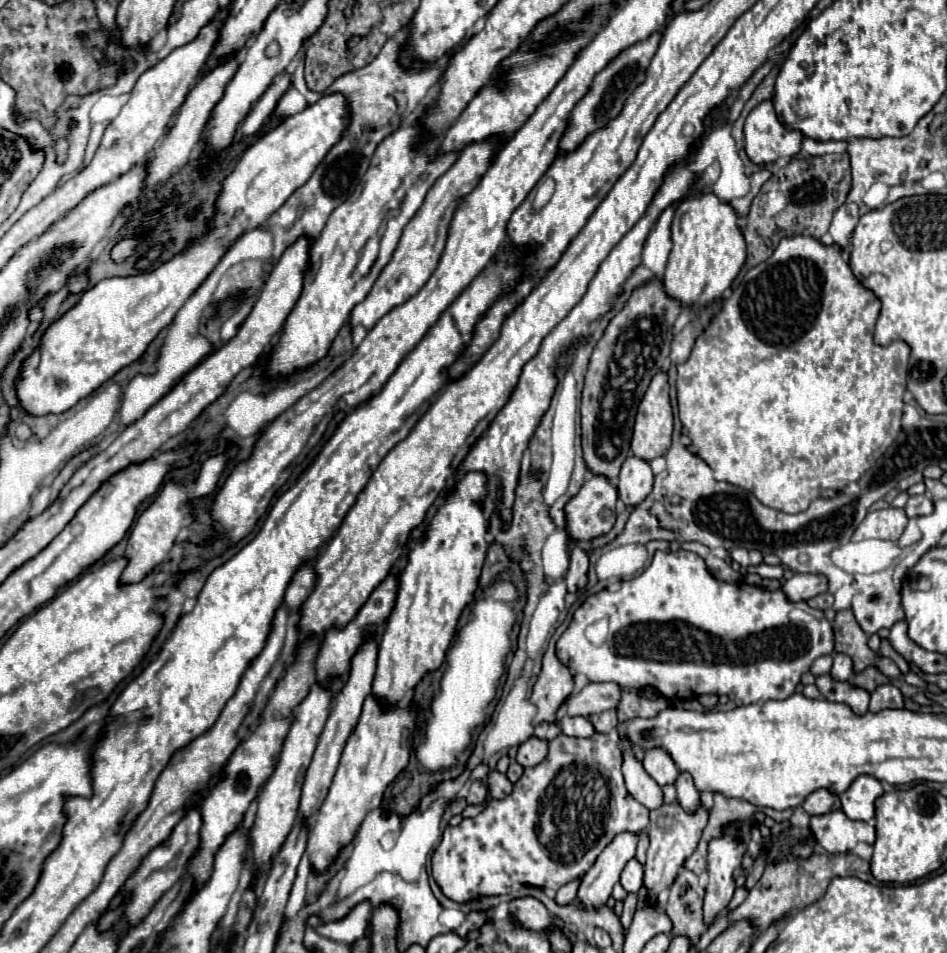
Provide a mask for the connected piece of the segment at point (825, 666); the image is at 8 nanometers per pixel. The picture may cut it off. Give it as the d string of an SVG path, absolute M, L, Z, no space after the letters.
M820 656L818 660L814 660L810 672L814 676L822 676L822 674L828 674L830 668L832 668L832 656Z

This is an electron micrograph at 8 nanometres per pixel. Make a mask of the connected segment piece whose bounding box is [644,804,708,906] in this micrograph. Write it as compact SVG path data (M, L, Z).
M664 804L658 810L652 810L650 818L650 848L648 848L648 860L644 864L644 884L650 888L650 904L658 904L658 896L664 888L670 888L674 884L678 870L684 866L686 858L696 850L702 830L708 820L708 812L700 806L694 816L686 814L678 804Z

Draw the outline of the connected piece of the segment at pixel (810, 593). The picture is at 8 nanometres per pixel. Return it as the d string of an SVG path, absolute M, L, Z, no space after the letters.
M794 574L782 584L782 592L790 602L810 600L820 592L826 592L826 578L814 574Z

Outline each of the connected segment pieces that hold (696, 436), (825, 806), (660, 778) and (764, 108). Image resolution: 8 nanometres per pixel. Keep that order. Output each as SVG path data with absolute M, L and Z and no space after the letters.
M810 236L784 238L768 260L748 270L742 284L734 288L732 296L724 302L722 310L710 320L704 332L696 338L690 358L684 364L678 364L676 388L678 388L680 420L692 444L698 448L698 456L712 468L716 480L730 482L738 488L746 488L762 504L774 510L780 510L786 514L804 512L810 506L810 502L824 496L826 490L842 490L848 482L860 480L860 476L866 470L870 470L876 464L876 460L890 448L890 444L897 440L901 430L904 432L918 426L922 428L922 422L924 422L922 418L926 418L926 412L920 408L906 389L906 370L908 370L906 366L908 366L910 348L906 342L892 342L888 348L876 346L872 342L870 336L874 332L878 312L880 312L878 298L854 278L850 266L842 260L840 252L834 246L824 246L822 242Z
M816 790L812 792L810 796L806 796L804 804L802 804L802 810L808 814L808 816L822 816L822 814L830 814L830 812L836 812L840 810L842 806L838 804L838 796L828 792L828 790Z
M660 748L646 750L646 756L644 756L642 764L644 764L648 776L658 782L658 786L674 784L678 774L680 774L676 764L674 764L674 760L664 750L660 750Z
M770 100L760 102L744 124L744 150L754 164L768 164L780 158L792 158L802 150L802 132L786 130Z

